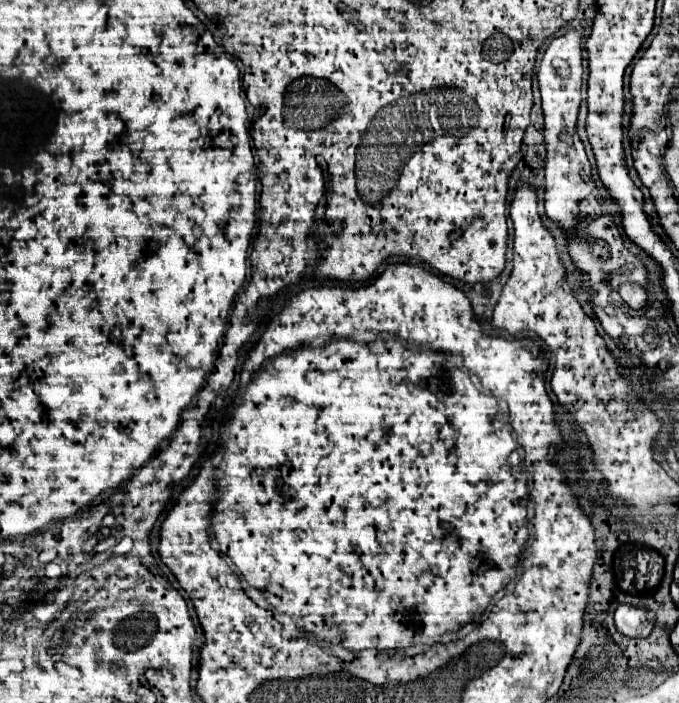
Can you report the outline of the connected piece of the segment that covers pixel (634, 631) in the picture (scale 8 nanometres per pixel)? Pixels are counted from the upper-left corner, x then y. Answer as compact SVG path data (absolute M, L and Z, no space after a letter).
M620 604L614 612L614 626L620 634L628 638L646 638L654 626L652 620L648 620L648 610L634 608L628 604Z

